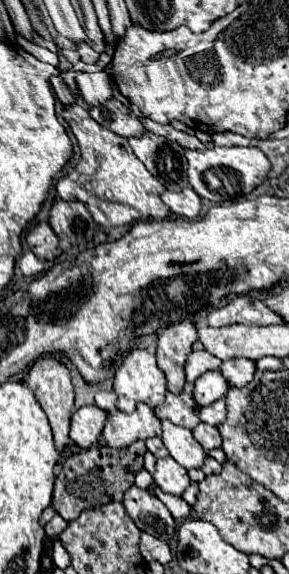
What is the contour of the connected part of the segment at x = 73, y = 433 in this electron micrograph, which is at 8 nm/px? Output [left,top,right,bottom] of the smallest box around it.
[70,405,108,449]

